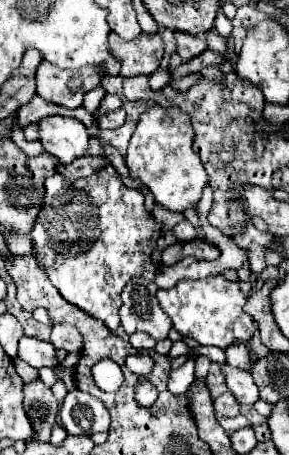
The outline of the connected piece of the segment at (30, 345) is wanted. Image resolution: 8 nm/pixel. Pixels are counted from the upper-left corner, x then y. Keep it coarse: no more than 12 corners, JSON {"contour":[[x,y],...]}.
{"contour":[[22,337],[18,357],[30,367],[56,367],[54,347]]}

